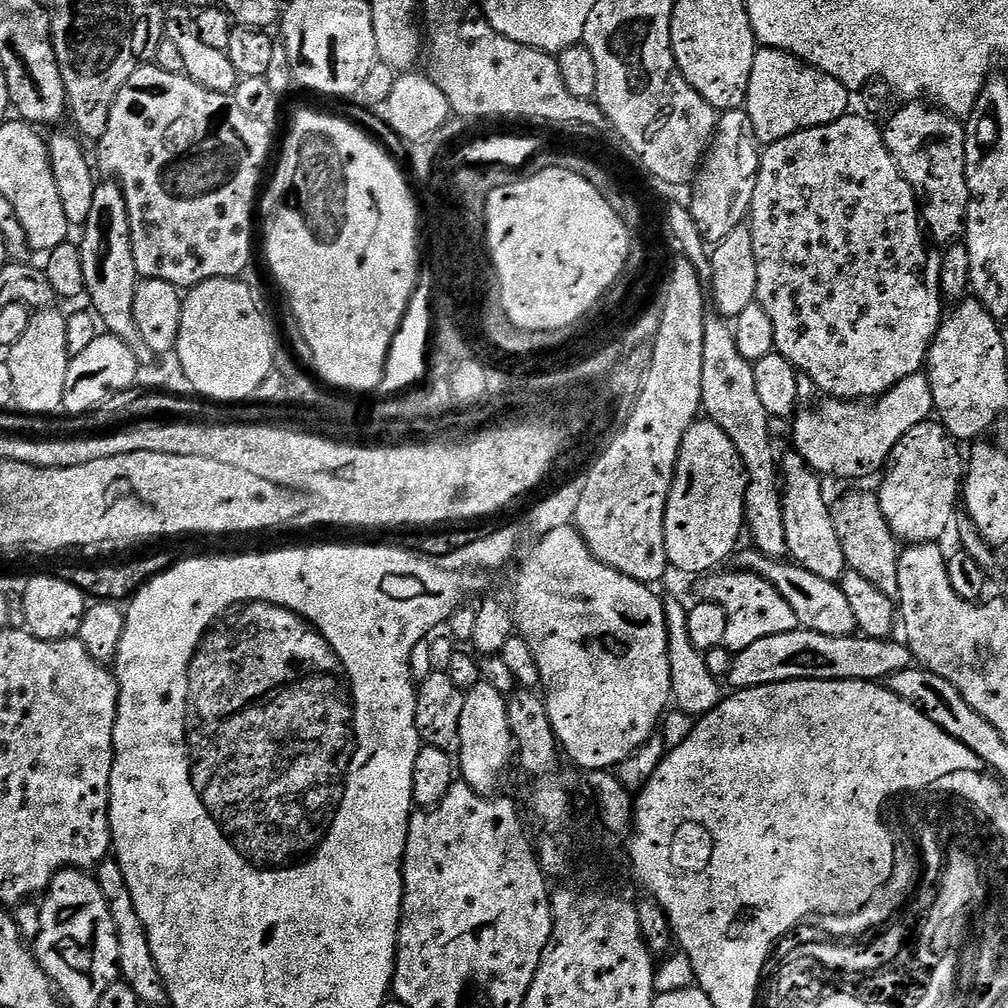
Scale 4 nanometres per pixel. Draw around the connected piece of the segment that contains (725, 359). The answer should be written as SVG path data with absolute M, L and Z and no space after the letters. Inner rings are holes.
M719 314L704 317L704 345L702 346L702 412L707 419L714 421L734 442L734 450L742 458L748 471L748 489L744 503L744 518L747 535L752 535L755 551L784 558L788 556L786 526L784 525L784 501L782 499L782 468L778 463L778 452L772 449L772 428L766 406L758 399L758 389L754 386L753 361L742 358L733 325Z

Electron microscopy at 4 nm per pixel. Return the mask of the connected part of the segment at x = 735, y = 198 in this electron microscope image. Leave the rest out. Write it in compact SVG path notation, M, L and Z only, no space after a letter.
M735 108L729 112L720 112L713 141L701 161L697 174L692 182L692 200L688 206L690 218L696 226L705 243L717 245L734 229L742 224L749 215L754 196L754 187L757 186L757 174L760 171L759 140L754 132L750 114L744 108Z

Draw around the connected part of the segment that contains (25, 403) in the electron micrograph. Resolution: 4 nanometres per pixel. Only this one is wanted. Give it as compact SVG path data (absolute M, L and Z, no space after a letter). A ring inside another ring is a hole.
M55 307L33 311L26 334L22 334L22 338L18 338L13 348L7 349L6 352L6 362L14 378L15 407L24 412L56 414L64 406L66 374L70 359L66 340L68 316L56 311Z

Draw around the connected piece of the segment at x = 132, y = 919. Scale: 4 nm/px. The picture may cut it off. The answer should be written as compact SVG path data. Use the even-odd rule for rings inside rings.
M114 858L103 860L96 868L96 877L99 882L103 896L112 911L112 917L118 930L118 942L120 943L120 974L123 983L130 985L134 994L145 1005L169 1003L168 991L162 982L162 974L158 974L158 966L152 957L150 942L146 930L136 913L134 900L130 895L129 887L126 885L125 875L122 874L120 864Z

